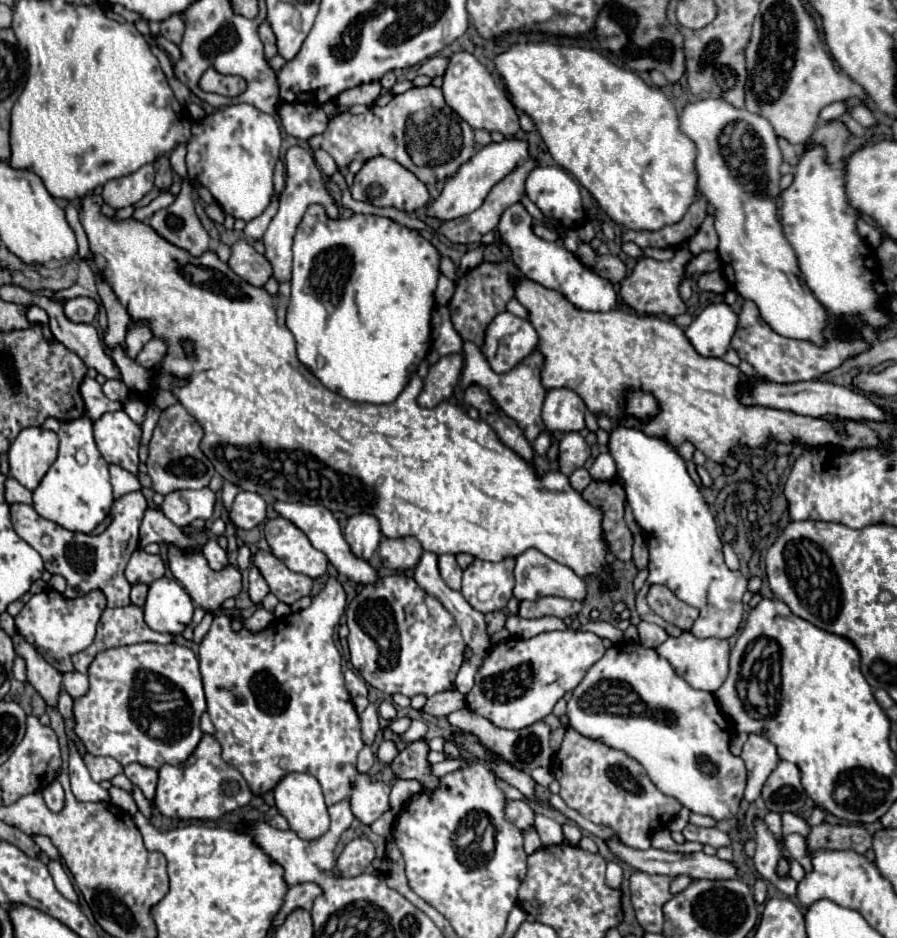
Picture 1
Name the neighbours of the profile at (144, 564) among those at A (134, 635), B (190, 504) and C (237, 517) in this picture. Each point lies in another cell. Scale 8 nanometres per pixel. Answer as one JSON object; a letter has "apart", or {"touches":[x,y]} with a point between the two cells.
{"A":"apart","B":"apart","C":"apart"}

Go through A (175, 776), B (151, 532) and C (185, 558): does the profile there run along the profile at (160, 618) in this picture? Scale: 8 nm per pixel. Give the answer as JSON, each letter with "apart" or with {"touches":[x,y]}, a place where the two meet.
{"A":"apart","B":"apart","C":{"touches":[185,591]}}

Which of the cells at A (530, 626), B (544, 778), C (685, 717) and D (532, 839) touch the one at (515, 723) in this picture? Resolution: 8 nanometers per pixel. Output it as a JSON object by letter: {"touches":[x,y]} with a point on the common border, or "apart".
{"A":{"touches":[537,634]},"B":"apart","C":{"touches":[587,669]},"D":"apart"}

